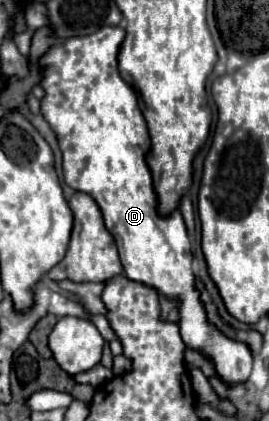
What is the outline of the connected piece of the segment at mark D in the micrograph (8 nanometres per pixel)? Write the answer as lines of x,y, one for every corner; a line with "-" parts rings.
103,26
91,36
53,44
37,60
43,72
39,84
45,90
41,114
57,136
63,154
65,184
91,194
99,204
105,226
117,242
127,278
153,286
167,298
181,300
179,328
183,342
209,356
225,382
239,384
251,374
251,350
243,342
223,336
207,322
205,308
195,290
191,240
181,212
167,216
167,220
155,212
155,192
151,192
151,172
147,172
145,162
149,148
147,124
139,112
135,90
123,82
117,70
117,52
123,36
123,26

